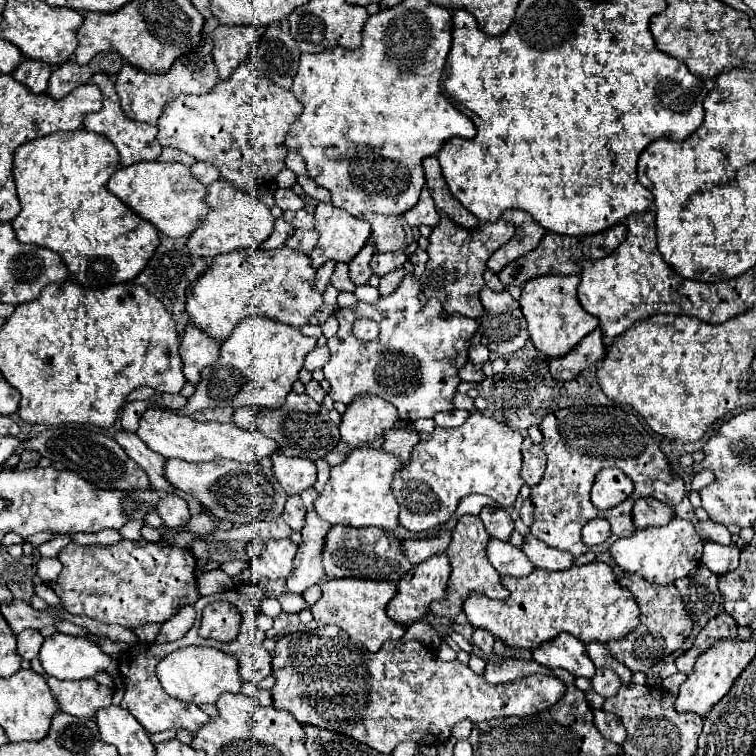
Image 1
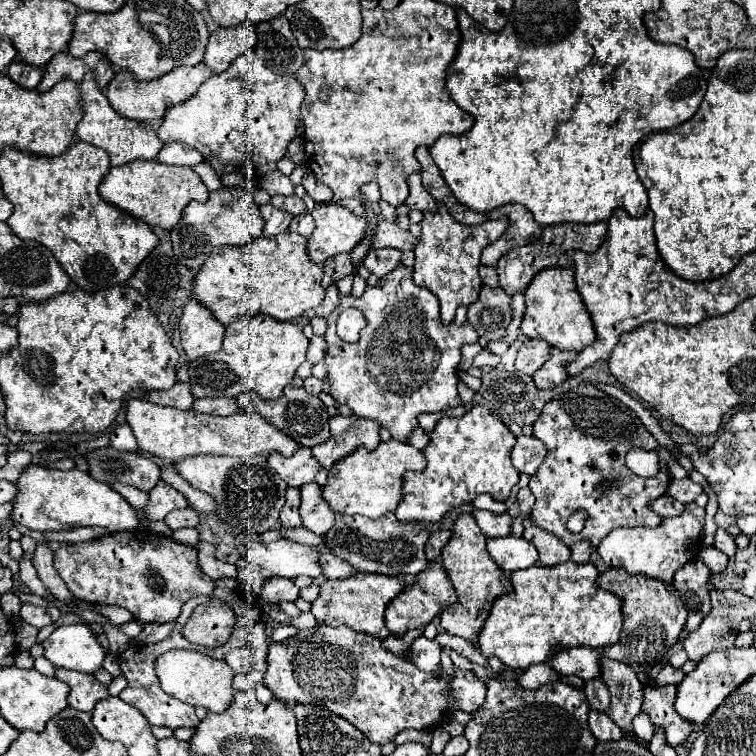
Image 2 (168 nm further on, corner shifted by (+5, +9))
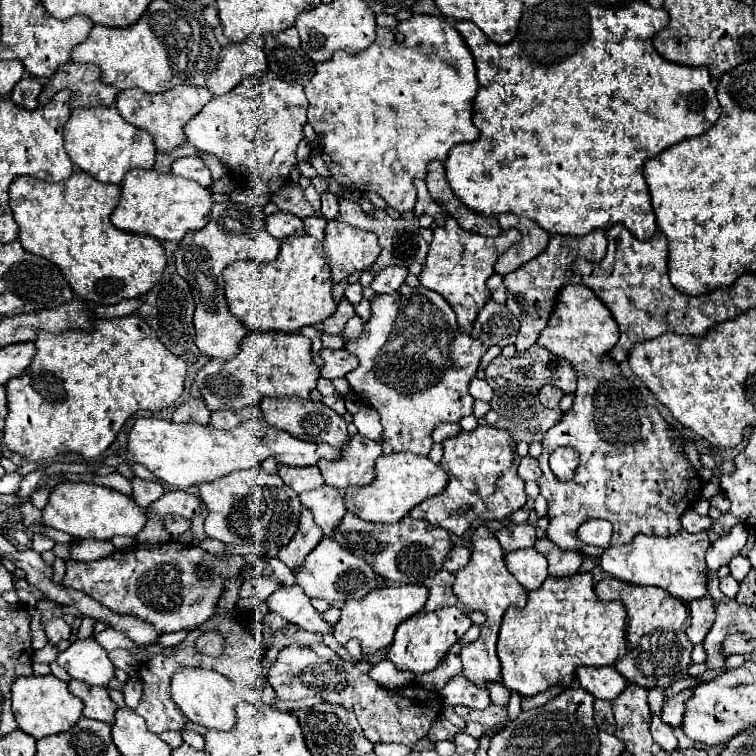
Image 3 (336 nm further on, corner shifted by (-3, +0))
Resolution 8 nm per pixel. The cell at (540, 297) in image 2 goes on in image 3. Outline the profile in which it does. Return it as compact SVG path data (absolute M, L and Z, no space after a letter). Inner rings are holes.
M570 284L560 290L556 306L558 308L554 308L554 314L550 316L548 326L542 330L542 334L538 338L538 346L544 346L552 354L568 360L574 366L576 376L578 376L578 388L574 394L576 398L574 398L572 412L562 416L560 422L554 424L544 434L544 440L542 440L544 450L542 450L542 456L538 458L540 470L544 472L544 476L538 480L540 494L548 500L548 506L550 506L548 508L550 526L546 530L546 536L562 550L578 550L586 556L600 558L604 550L590 546L590 544L584 544L576 534L580 524L590 518L602 518L602 520L612 522L614 538L612 538L610 546L628 544L628 542L632 542L632 538L636 534L646 534L646 536L672 536L672 534L676 534L682 528L680 516L688 508L692 508L696 504L696 500L700 500L700 496L702 496L702 492L700 492L702 478L684 456L682 432L672 428L654 406L646 404L642 400L638 388L630 380L624 378L620 368L614 368L616 364L610 360L608 354L618 342L620 330L618 330L618 324L614 322L614 316L610 314L610 310L606 310L602 300L598 300L598 296L588 286ZM558 446L572 446L572 448L578 448L578 452L580 452L580 466L576 470L574 480L570 480L570 482L560 482L558 478L554 478L554 474L548 466L548 456Z

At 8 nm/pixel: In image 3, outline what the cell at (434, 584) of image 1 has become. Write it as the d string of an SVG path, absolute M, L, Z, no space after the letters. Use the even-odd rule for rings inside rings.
M458 606L440 608L432 614L428 614L428 612L416 614L398 626L398 630L394 634L394 642L388 650L388 660L396 666L396 670L408 670L412 674L432 672L434 668L438 668L444 662L450 648L462 638L462 634L470 626L472 626L470 618Z

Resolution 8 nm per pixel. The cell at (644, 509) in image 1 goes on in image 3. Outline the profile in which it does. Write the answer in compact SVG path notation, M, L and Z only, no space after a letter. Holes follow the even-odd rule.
M692 508L684 512L682 516L682 526L688 532L700 532L700 530L710 530L714 524L714 520L710 516L700 516L698 512L694 512Z

